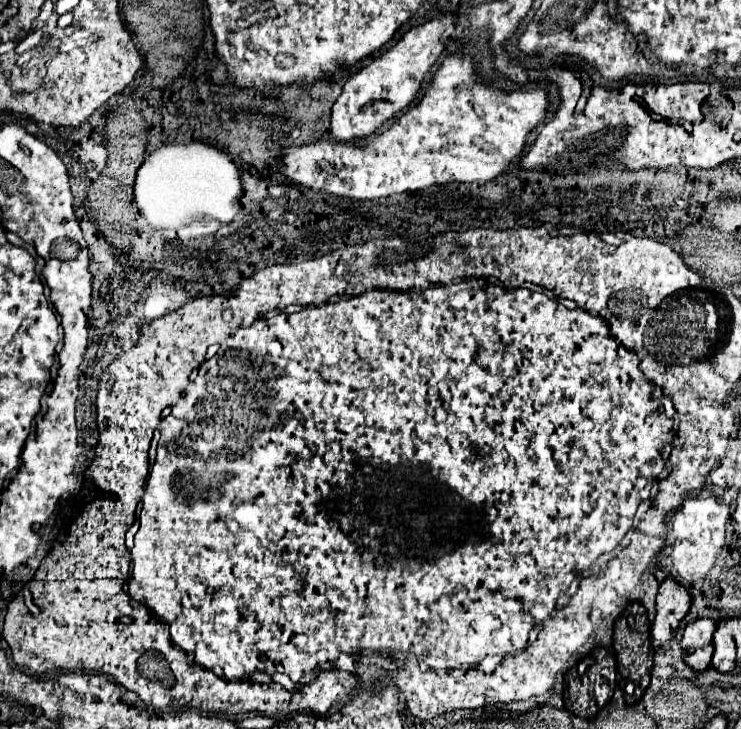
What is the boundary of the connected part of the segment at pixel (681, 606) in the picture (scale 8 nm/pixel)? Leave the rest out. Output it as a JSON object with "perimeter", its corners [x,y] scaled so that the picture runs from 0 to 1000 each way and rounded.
{"perimeter":[[[906,793],[892,801],[887,815],[887,845],[879,859],[879,872],[887,886],[895,886],[911,875],[911,864],[927,845],[930,829],[933,818],[919,801]]]}

